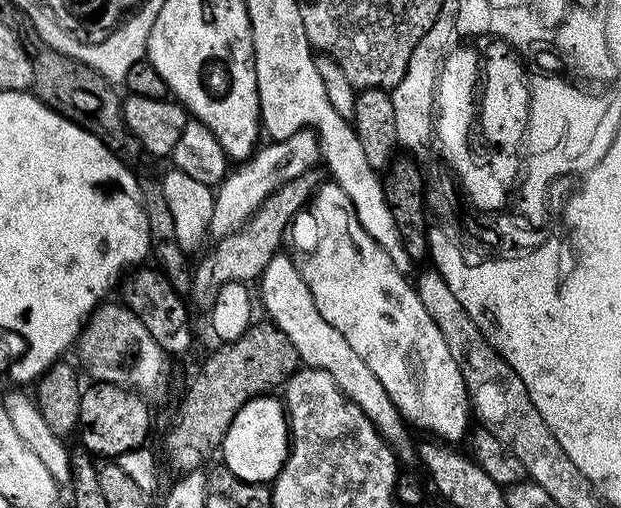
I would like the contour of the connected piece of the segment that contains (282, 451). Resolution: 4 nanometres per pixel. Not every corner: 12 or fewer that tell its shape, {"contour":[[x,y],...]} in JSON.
{"contour":[[275,395],[234,414],[223,467],[242,482],[276,479],[288,417]]}

